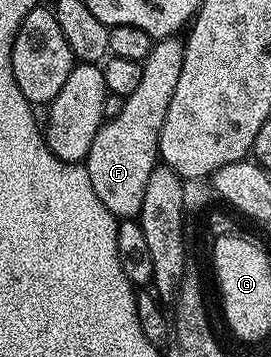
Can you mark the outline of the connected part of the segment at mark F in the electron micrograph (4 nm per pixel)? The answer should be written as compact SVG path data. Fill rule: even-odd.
M179 37L161 38L153 41L150 56L142 63L142 80L134 92L124 99L122 113L104 121L94 136L94 144L90 144L90 152L86 159L90 184L94 184L94 192L98 192L98 200L106 204L106 208L118 220L132 220L142 208L142 195L146 193L147 180L151 170L158 165L160 152L160 129L166 120L166 108L170 108L170 96L174 96L174 88L178 85L178 76L182 73L184 59L184 43Z

